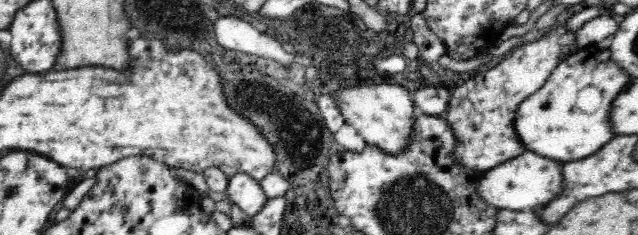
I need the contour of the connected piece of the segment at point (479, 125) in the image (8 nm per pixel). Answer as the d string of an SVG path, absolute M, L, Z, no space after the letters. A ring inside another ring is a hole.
M566 22L560 24L545 37L530 43L524 43L498 65L478 71L472 79L466 80L465 83L453 91L450 96L447 114L444 117L447 118L446 122L451 127L452 132L456 134L458 145L454 157L461 164L477 171L488 171L527 151L515 130L517 107L523 100L535 94L544 85L561 61L579 52L576 32L577 30L568 28Z

